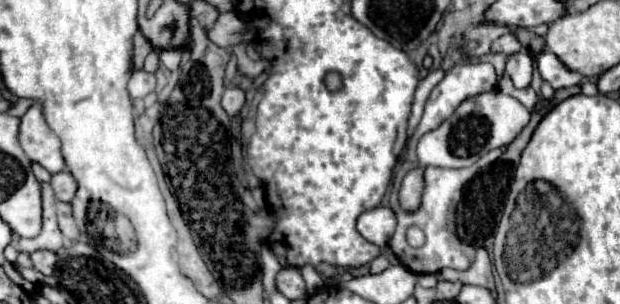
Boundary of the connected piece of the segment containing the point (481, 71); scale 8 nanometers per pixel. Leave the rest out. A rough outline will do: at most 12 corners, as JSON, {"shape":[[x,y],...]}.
{"shape":[[460,63],[432,89],[408,143],[404,171],[418,167],[416,143],[466,97],[496,87],[488,63]]}

